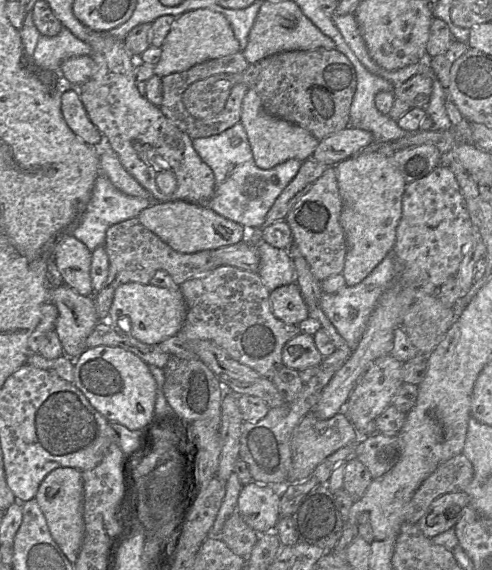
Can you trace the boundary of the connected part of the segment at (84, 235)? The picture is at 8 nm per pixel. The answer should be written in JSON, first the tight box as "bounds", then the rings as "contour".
{"bounds":[72,173,159,252],"contour":[[[99,173],[95,179],[91,198],[82,220],[72,235],[84,243],[92,252],[97,247],[104,246],[106,231],[110,226],[137,217],[143,209],[157,202],[159,201],[152,198],[145,199],[127,195],[118,190],[104,174]]]}

